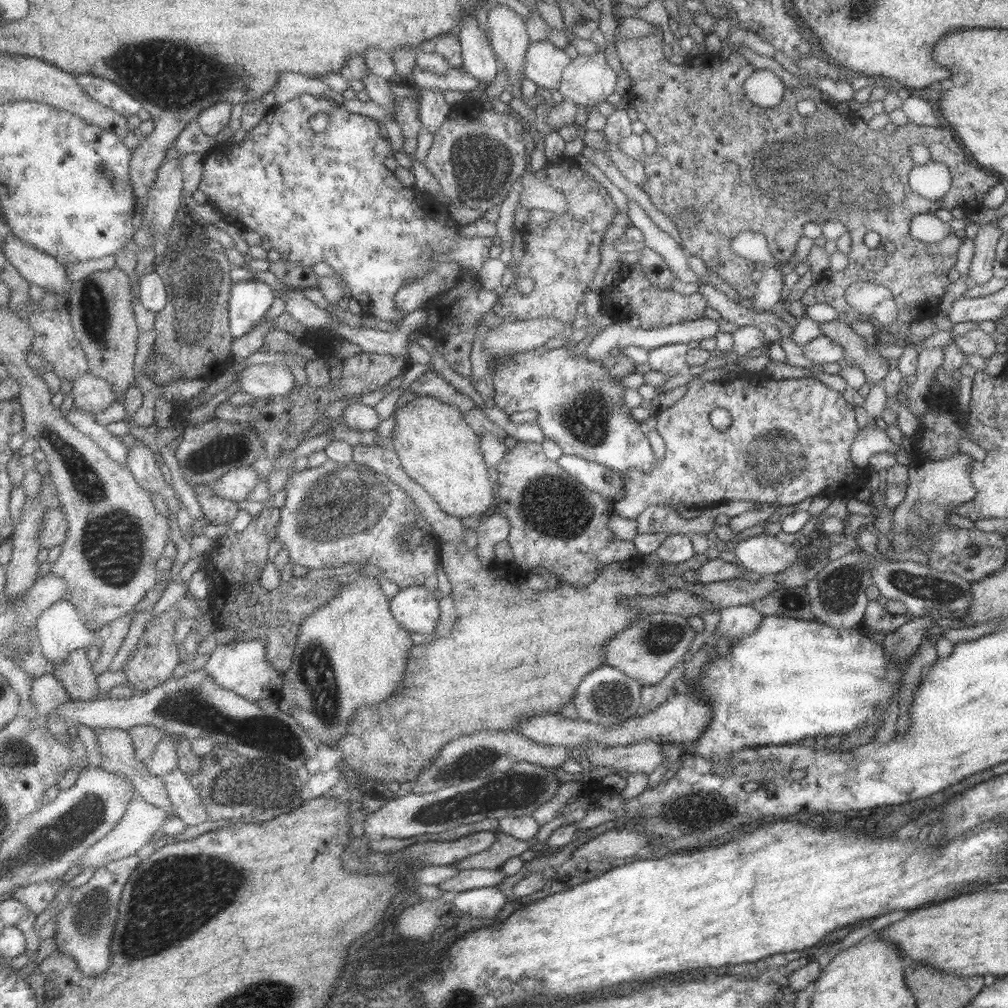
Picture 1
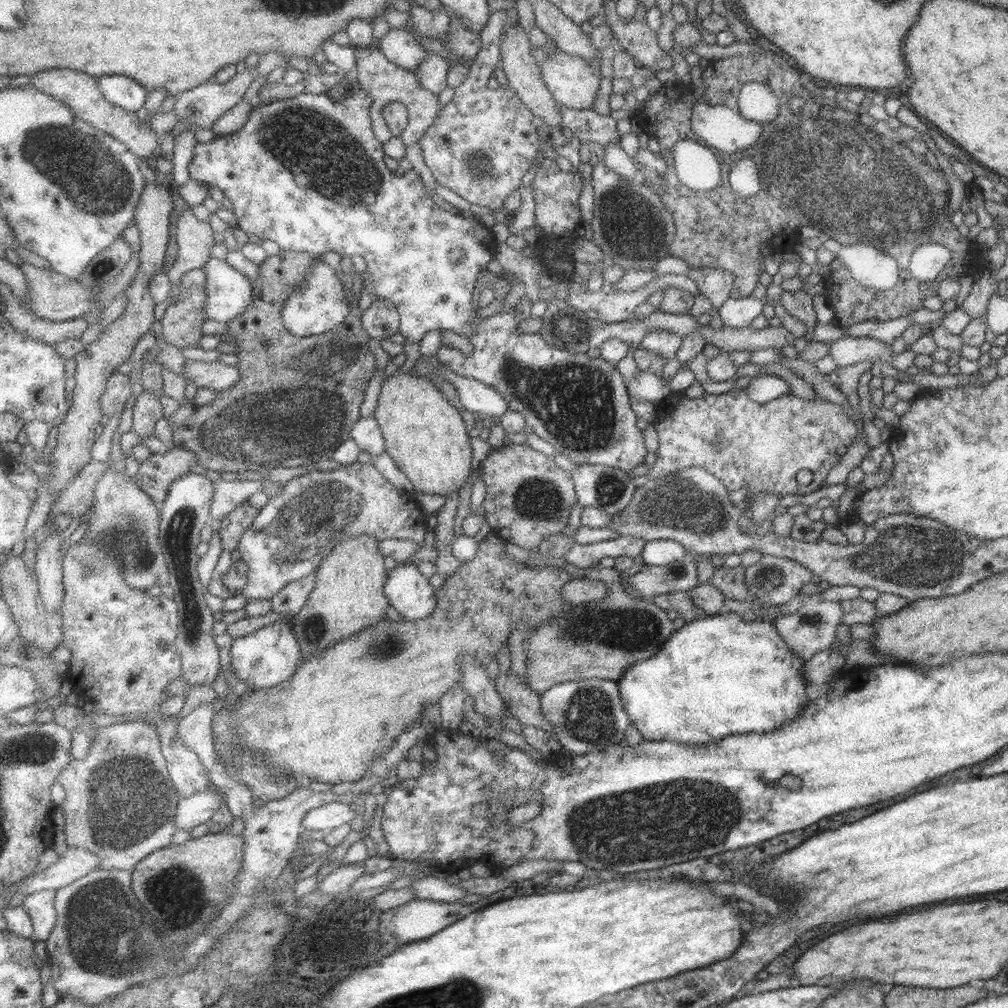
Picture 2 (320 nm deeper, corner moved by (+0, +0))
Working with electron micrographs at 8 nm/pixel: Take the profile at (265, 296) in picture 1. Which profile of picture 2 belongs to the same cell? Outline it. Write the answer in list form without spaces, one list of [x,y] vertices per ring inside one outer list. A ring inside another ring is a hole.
[[[211,257],[202,270],[206,273],[204,288],[207,289],[207,319],[228,324],[235,316],[247,312],[255,294],[255,286],[250,278],[239,272],[239,269],[226,259]]]

